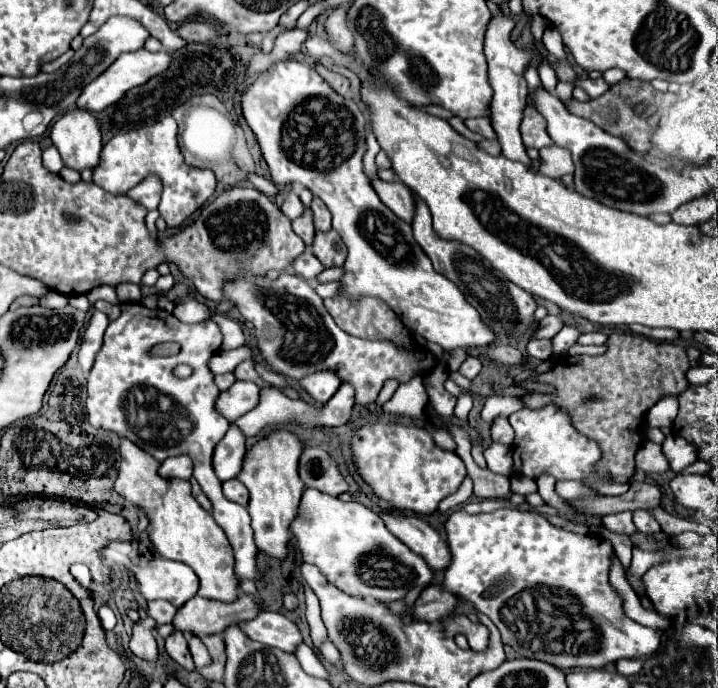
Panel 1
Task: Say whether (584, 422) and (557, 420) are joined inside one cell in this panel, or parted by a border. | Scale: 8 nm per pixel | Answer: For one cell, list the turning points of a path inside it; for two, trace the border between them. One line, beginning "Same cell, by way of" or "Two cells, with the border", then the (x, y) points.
Two cells, with the border (542, 408), (548, 405), (557, 405), (569, 415), (571, 424), (575, 427), (575, 430), (579, 431), (579, 434), (584, 434), (587, 438), (594, 440)

